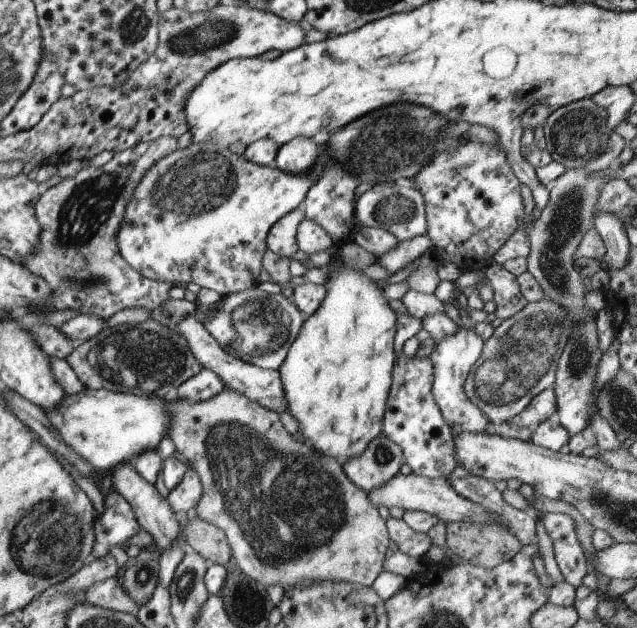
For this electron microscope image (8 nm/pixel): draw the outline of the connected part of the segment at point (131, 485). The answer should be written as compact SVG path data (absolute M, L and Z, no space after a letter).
M121 463L115 467L112 472L112 489L118 493L129 505L134 512L135 520L138 522L140 529L146 531L152 536L152 549L155 553L166 549L172 540L177 536L179 522L178 516L171 512L167 501L160 498L154 485L147 484L139 478L139 475L133 470L132 465Z

